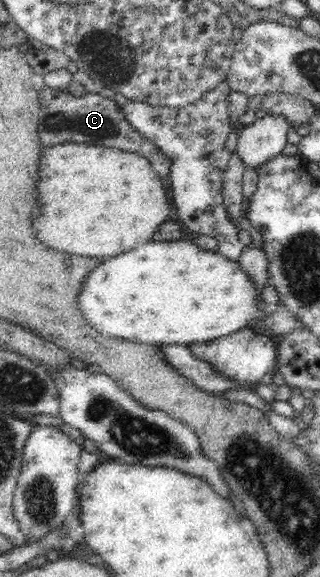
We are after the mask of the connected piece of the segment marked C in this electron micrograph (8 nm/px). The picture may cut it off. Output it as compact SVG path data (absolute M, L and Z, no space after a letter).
M43 87L38 91L40 116L38 119L38 139L43 148L53 147L59 143L84 143L101 147L114 147L121 151L136 153L149 160L153 171L159 177L169 174L171 160L151 141L143 137L125 119L122 106L117 105L110 93L88 93L84 97L73 97L66 90Z

